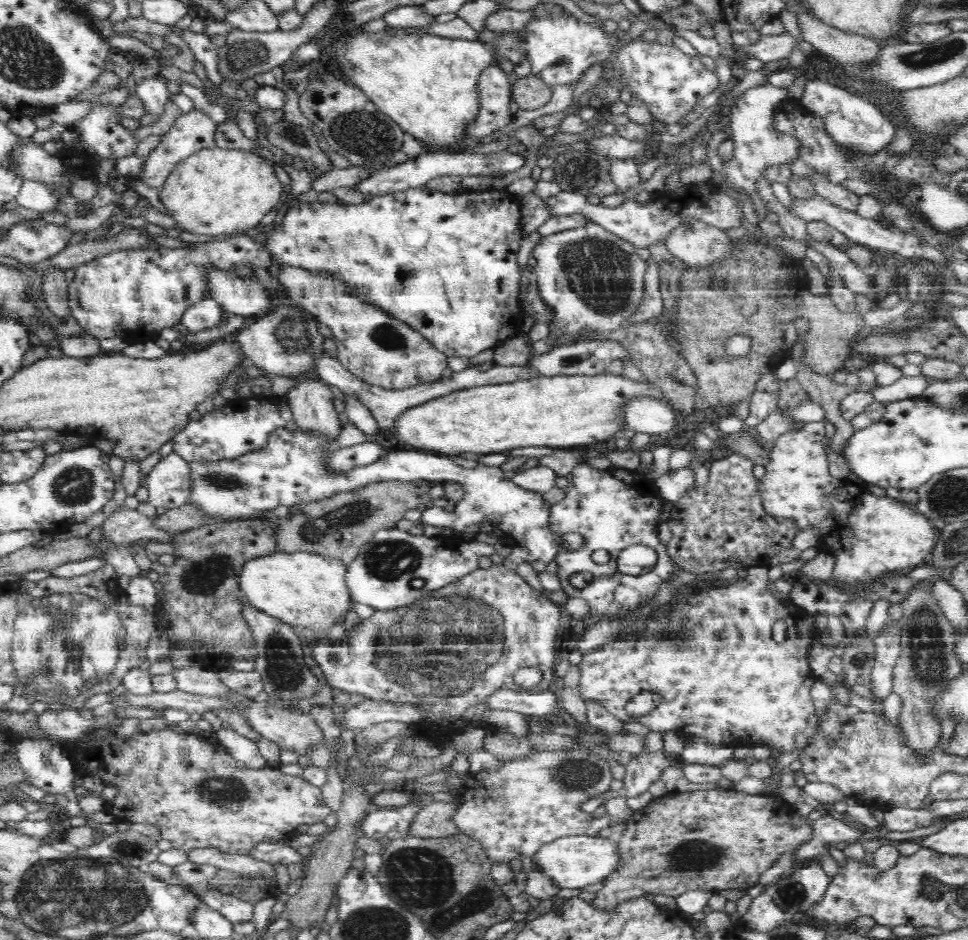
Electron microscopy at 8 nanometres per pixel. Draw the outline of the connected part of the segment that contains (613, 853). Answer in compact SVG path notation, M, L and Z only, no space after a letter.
M566 836L546 844L532 858L542 864L546 874L563 889L582 889L602 882L613 874L622 862L621 844L611 842L608 838L590 838L588 836Z

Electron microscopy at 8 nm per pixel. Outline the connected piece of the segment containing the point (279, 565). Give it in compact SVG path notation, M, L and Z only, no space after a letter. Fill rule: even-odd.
M311 552L274 553L245 564L241 574L241 591L249 604L259 612L278 618L283 624L298 630L310 628L318 635L323 635L331 626L344 623L348 612L354 609L352 604L356 600L349 589L348 572L348 563L339 558Z

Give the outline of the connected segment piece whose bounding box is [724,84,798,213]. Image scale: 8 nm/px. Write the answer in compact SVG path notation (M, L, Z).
M772 84L758 85L748 89L731 107L729 136L735 144L733 159L724 164L729 180L736 189L747 195L755 203L755 210L768 212L763 202L756 193L756 181L761 176L761 171L769 165L795 162L798 143L792 142L791 138L783 138L775 134L772 126L772 112L781 103L787 100L787 90L776 88Z

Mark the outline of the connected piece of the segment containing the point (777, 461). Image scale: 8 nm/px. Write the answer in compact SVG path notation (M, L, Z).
M806 423L798 431L788 430L773 442L770 464L765 476L760 479L761 497L766 510L774 516L794 518L802 529L810 524L821 526L821 547L829 548L836 557L837 565L833 570L833 580L848 584L866 584L882 574L898 570L909 570L925 564L936 546L939 530L934 523L913 510L911 505L892 497L877 497L870 492L860 495L853 485L840 482L829 474L828 459L824 449L823 423Z

